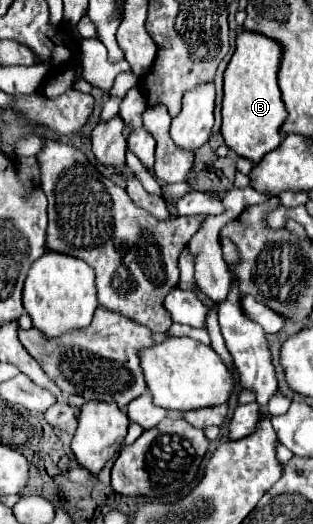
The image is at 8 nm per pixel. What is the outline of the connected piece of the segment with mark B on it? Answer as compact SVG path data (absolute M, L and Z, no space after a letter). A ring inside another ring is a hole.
M243 29L237 35L237 49L225 69L221 135L229 149L233 149L241 157L247 157L253 163L259 163L269 151L279 147L283 139L279 127L285 121L287 113L277 83L281 59L283 59L281 43L263 33Z

